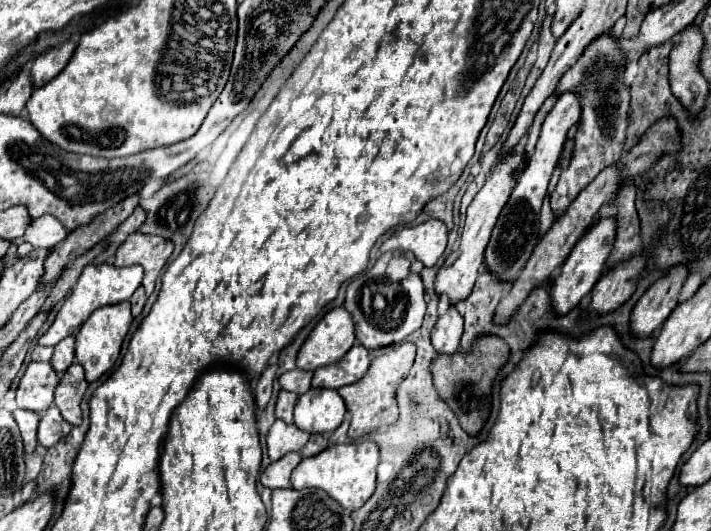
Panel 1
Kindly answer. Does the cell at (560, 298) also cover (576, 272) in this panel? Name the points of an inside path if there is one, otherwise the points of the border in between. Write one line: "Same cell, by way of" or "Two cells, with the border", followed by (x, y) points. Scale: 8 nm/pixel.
Same cell, by way of (566, 284)

